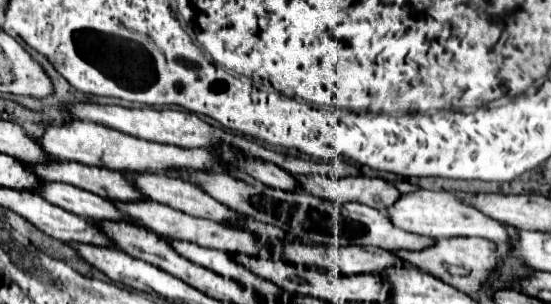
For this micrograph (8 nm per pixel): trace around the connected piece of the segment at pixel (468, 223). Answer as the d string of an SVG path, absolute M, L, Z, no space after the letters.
M418 189L414 193L402 195L392 205L392 209L388 209L384 213L388 213L388 217L392 219L392 223L396 223L396 227L400 227L404 231L418 233L418 235L426 235L426 237L432 237L432 239L442 239L442 237L484 237L484 239L490 239L498 245L508 241L506 227L500 221L490 219L488 215L484 215L476 207L460 201L458 197L454 197L448 191Z

